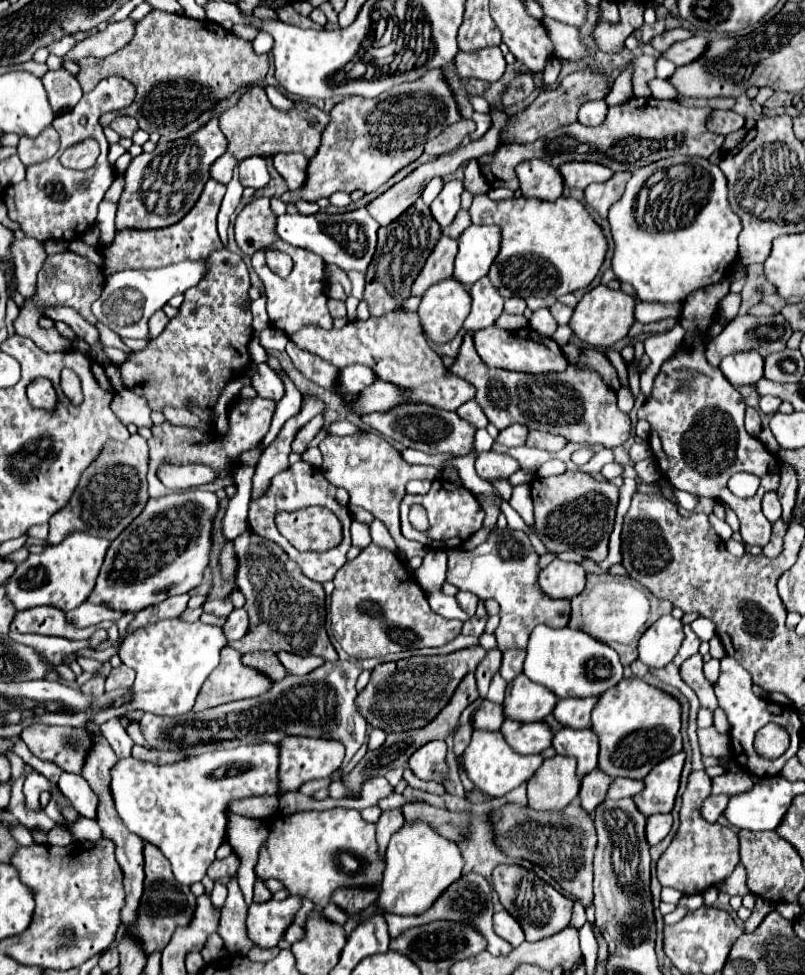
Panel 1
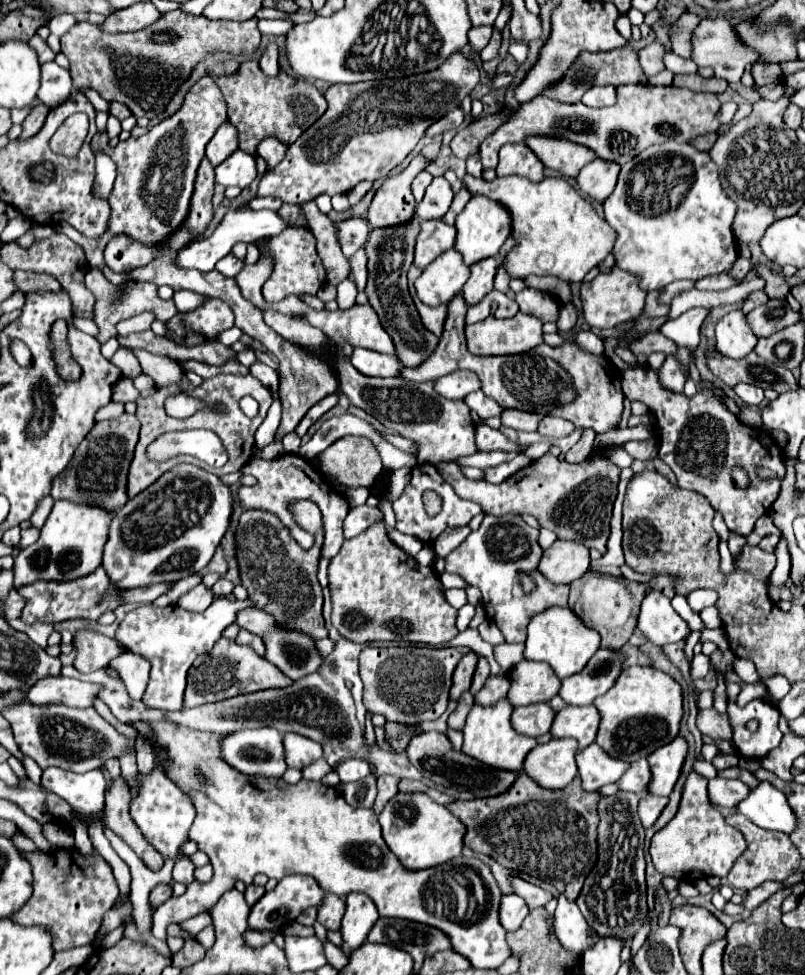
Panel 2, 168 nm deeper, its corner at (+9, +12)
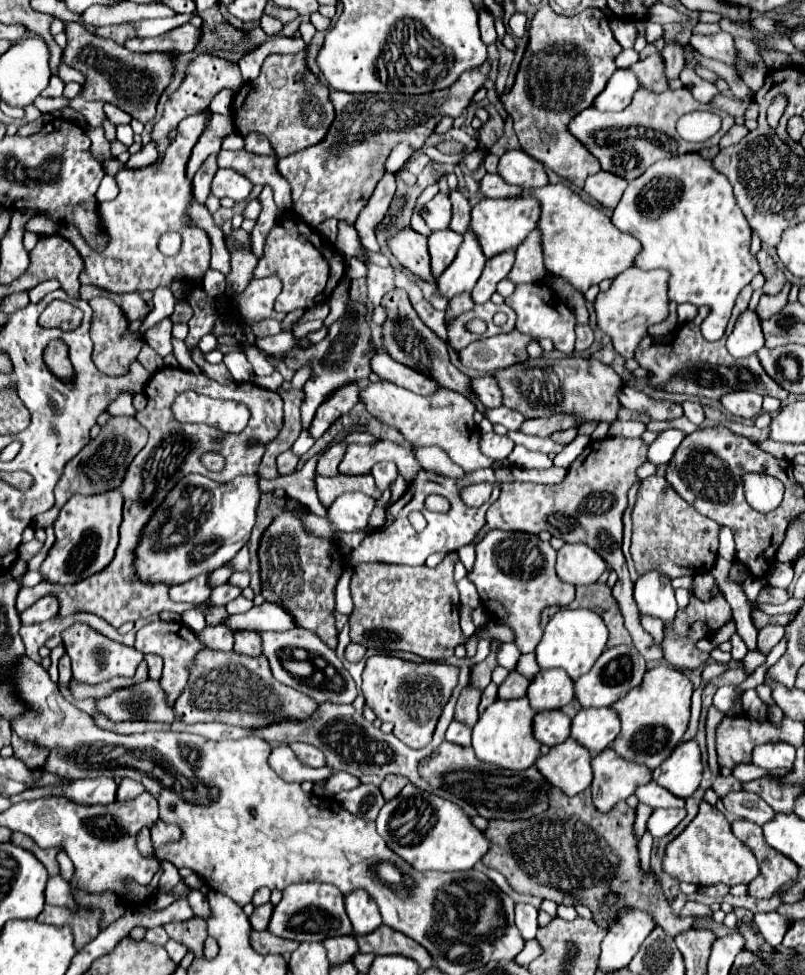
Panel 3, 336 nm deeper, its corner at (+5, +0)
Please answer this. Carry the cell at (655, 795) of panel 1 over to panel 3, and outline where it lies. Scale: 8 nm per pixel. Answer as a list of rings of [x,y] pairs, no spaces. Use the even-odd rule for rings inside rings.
[[[686,741],[674,749],[664,765],[654,769],[654,781],[676,793],[676,797],[688,799],[702,781],[700,747],[696,741]]]

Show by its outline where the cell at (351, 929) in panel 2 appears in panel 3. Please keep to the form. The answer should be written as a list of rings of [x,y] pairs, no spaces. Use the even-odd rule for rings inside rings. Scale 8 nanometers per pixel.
[[[356,889],[344,895],[344,903],[356,933],[372,933],[372,929],[378,929],[382,925],[378,905],[364,889]]]

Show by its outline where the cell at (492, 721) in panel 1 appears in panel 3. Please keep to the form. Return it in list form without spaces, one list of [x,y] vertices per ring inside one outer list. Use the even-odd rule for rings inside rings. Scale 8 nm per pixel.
[[[512,671],[504,685],[500,685],[498,689],[498,697],[500,699],[518,699],[518,697],[524,697],[526,691],[528,691],[528,685],[530,685],[530,679],[526,679],[524,675],[520,675],[518,671]]]

